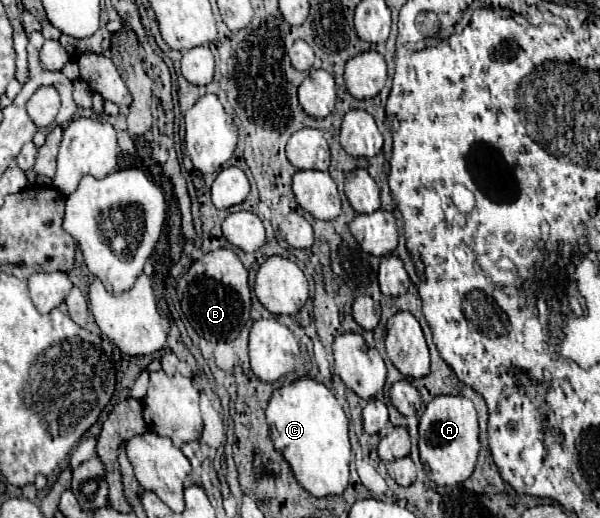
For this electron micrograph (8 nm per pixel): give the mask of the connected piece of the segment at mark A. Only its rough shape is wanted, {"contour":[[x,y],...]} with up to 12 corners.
{"contour":[[437,395],[419,421],[419,453],[437,485],[471,477],[477,411]]}

